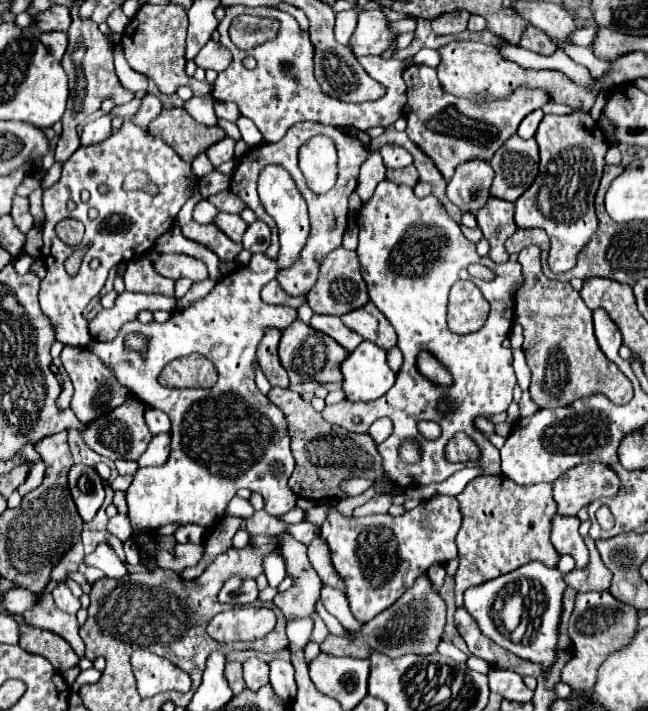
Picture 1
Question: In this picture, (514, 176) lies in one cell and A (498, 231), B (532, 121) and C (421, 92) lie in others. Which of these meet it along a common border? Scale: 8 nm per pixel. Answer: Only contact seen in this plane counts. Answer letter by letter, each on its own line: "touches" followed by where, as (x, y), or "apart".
A: touches (502, 198)
B: touches (523, 138)
C: touches (501, 144)

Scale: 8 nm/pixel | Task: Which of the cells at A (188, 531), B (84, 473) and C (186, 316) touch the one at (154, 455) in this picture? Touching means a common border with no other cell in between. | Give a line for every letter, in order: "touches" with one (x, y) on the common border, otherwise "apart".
A: apart
B: apart
C: touches (167, 458)

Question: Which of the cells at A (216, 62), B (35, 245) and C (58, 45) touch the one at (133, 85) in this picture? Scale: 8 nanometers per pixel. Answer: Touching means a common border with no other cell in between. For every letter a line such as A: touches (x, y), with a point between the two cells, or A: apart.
A: apart
B: apart
C: apart

